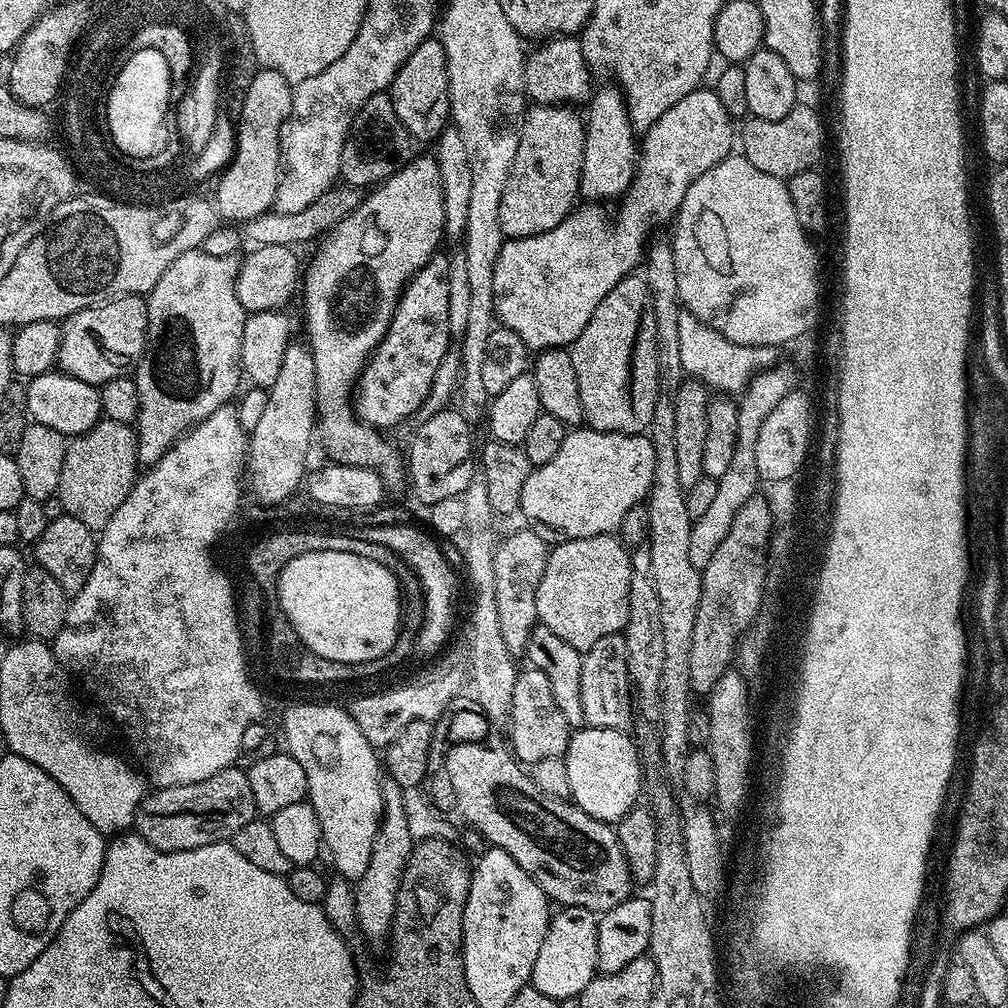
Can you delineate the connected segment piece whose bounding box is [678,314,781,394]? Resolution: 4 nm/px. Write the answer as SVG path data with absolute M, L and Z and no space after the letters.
M681 314L678 318L678 339L684 376L707 384L709 389L716 391L717 388L720 391L717 393L720 394L743 392L759 372L775 368L781 359L779 347L759 348L730 342L730 338L726 338L721 332L711 328L709 324L703 324L697 316L687 314Z

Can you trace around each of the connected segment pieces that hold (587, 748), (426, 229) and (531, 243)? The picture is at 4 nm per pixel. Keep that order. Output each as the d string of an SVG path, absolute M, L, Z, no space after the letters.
M583 727L573 731L568 738L568 749L564 751L566 778L570 782L570 799L590 818L615 825L630 809L637 807L640 796L640 758L636 754L636 744L628 732L619 732L609 728Z
M417 155L408 161L403 168L397 170L389 180L383 184L373 187L365 195L364 201L355 208L338 226L332 229L323 237L320 249L316 252L316 257L312 260L312 265L307 265L306 271L302 276L302 296L304 292L304 328L308 331L306 343L308 349L312 351L314 358L314 374L316 375L316 415L318 417L318 436L324 439L324 444L328 447L328 452L332 455L331 459L337 464L349 464L351 467L366 467L376 469L384 478L390 477L391 472L401 471L402 460L396 457L396 452L383 440L381 433L373 428L371 424L361 422L354 411L354 389L358 383L358 377L364 371L364 365L368 363L368 357L373 350L380 345L386 330L392 321L392 315L396 309L396 301L399 300L401 292L407 286L412 276L421 268L426 266L426 262L431 256L437 255L440 240L445 239L444 235L444 207L442 206L442 178L438 174L438 162L435 155Z
M703 86L695 88L693 92L686 94L686 98L682 98L682 102L678 102L670 110L666 110L666 114L662 114L662 118L654 126L646 130L642 138L642 143L638 148L636 176L632 179L632 184L619 201L619 204L621 203L620 209L617 210L616 217L613 220L600 209L603 207L599 203L584 202L573 208L572 213L565 220L558 222L558 226L554 226L554 230L546 230L542 234L534 234L533 236L517 236L505 239L503 246L500 248L498 258L494 262L494 310L496 311L497 321L503 327L514 330L514 334L518 334L518 338L522 338L522 342L530 350L568 348L572 345L578 338L578 334L582 334L582 330L586 330L586 322L590 322L590 314L594 314L598 302L602 302L602 298L606 298L606 294L610 294L610 290L614 290L614 286L618 282L622 282L622 278L633 275L641 267L644 253L650 243L650 237L653 235L651 232L663 220L671 221L675 217L682 206L682 198L686 198L686 190L690 190L690 186L694 186L694 182L698 178L702 178L702 174L706 174L706 170L718 166L718 162L722 162L726 157L733 155L732 124L734 124L734 118L728 113L726 106L722 106L722 102L718 98L716 91Z

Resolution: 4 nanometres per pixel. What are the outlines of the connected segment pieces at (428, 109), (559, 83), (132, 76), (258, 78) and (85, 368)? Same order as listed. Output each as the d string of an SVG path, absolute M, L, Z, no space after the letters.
M439 39L423 40L418 50L414 50L410 58L406 58L406 62L394 78L390 95L394 102L394 110L398 110L398 118L413 141L435 142L444 129L449 127L448 67L446 66L446 50L442 50Z
M575 35L553 36L537 44L540 45L527 53L524 62L527 99L536 104L583 105L594 91L594 77L580 49L579 39Z
M140 49L122 66L124 77L114 93L116 140L127 152L148 152L168 116L168 95L174 91L166 58L157 49Z
M260 68L244 89L240 120L238 116L238 127L234 132L232 159L215 181L214 203L221 217L231 217L234 222L253 220L275 205L282 175L280 137L292 109L292 89L293 85L288 84L282 74L269 68Z
M143 295L118 296L94 308L83 308L63 321L60 330L60 349L56 355L59 371L74 378L82 378L82 382L94 385L105 384L119 376L135 373L144 347L148 341L148 305Z

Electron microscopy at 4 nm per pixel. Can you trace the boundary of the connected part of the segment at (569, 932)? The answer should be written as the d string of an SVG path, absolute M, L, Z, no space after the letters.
M582 906L561 907L560 913L553 915L548 922L546 938L542 938L542 950L534 958L531 987L542 990L546 998L561 1002L579 997L582 990L598 975L596 959L598 958L597 913Z

